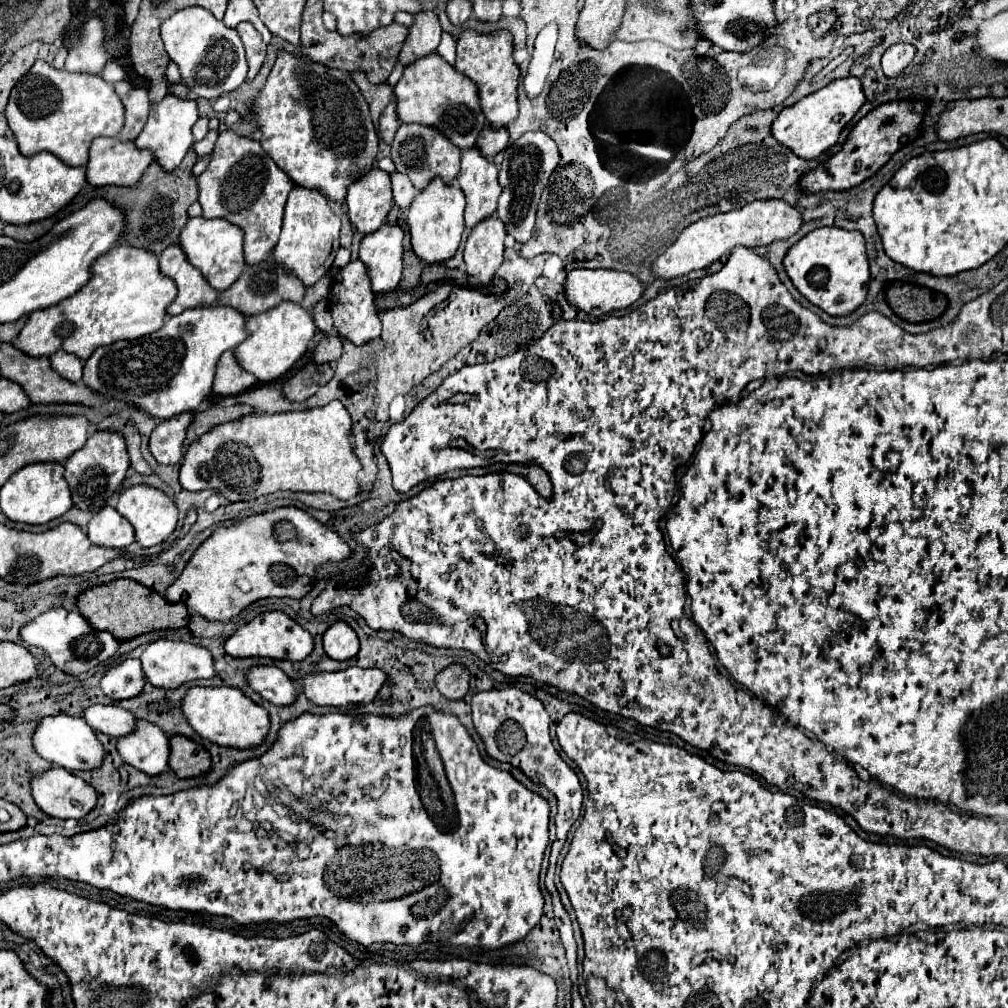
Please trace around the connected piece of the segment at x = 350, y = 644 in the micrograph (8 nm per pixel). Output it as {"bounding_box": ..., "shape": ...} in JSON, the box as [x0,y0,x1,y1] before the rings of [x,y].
{"bounding_box":[324,621,360,661],"shape":[[[338,621],[324,633],[324,651],[330,659],[336,659],[336,661],[352,659],[360,651],[358,635],[350,625],[346,625],[344,621]]]}

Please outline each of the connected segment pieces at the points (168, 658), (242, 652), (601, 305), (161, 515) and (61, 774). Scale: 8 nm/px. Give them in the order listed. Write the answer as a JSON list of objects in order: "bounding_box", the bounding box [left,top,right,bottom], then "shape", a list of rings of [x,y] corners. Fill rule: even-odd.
[{"bounding_box":[140,639,216,689],"shape":[[[160,639],[156,643],[150,643],[140,659],[142,659],[146,679],[154,687],[162,687],[162,689],[178,689],[180,685],[190,683],[194,679],[212,679],[216,675],[212,653],[202,645],[194,645],[186,641]]]},{"bounding_box":[226,611,314,661],"shape":[[[270,611],[264,615],[254,617],[250,623],[242,625],[228,641],[226,653],[232,657],[268,657],[268,659],[288,659],[288,661],[302,661],[314,649],[314,637],[302,629],[296,621],[292,621],[282,611]]]},{"bounding_box":[566,269,646,315],"shape":[[[574,269],[568,273],[568,279],[566,279],[568,301],[574,307],[578,307],[590,315],[604,315],[614,309],[626,309],[642,297],[644,289],[646,287],[638,277],[634,277],[630,273],[620,273],[614,269],[596,269],[596,271]]]},{"bounding_box":[116,485,178,547],"shape":[[[134,485],[130,489],[120,491],[116,509],[120,515],[124,515],[132,523],[136,531],[136,543],[140,547],[154,547],[154,545],[164,543],[170,537],[170,533],[176,529],[176,523],[178,523],[176,503],[164,491],[154,489],[150,485]]]},{"bounding_box":[30,767,98,819],"shape":[[[62,767],[32,777],[30,785],[38,807],[56,819],[82,819],[98,801],[98,793],[92,785]],[[76,803],[82,807],[76,807]]]}]

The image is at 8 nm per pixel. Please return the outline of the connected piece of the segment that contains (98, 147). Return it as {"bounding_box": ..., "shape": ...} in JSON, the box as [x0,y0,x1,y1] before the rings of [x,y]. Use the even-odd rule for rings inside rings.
{"bounding_box":[86,137,150,187],"shape":[[[98,137],[90,147],[86,179],[94,187],[132,187],[150,163],[148,149],[140,151],[134,143],[124,143],[118,137]]]}

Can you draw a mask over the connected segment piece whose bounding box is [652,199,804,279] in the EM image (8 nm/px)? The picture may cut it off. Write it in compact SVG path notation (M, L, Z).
M758 199L740 209L704 217L692 223L688 229L680 233L674 245L664 255L658 257L658 261L652 265L652 273L656 277L672 279L678 275L686 275L694 269L706 269L710 263L718 261L724 253L730 253L736 245L744 245L744 247L770 245L772 241L792 237L802 227L802 223L804 219L798 207L782 199Z

